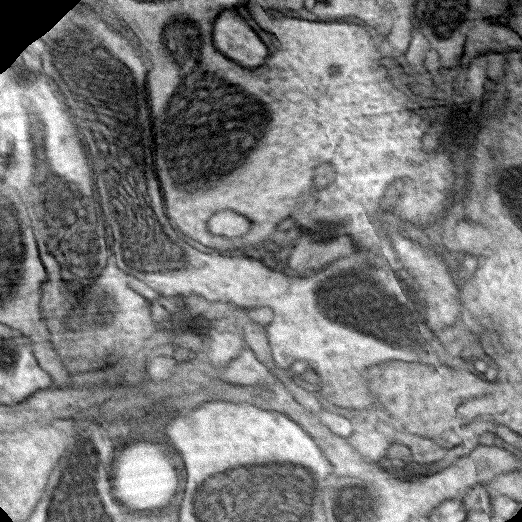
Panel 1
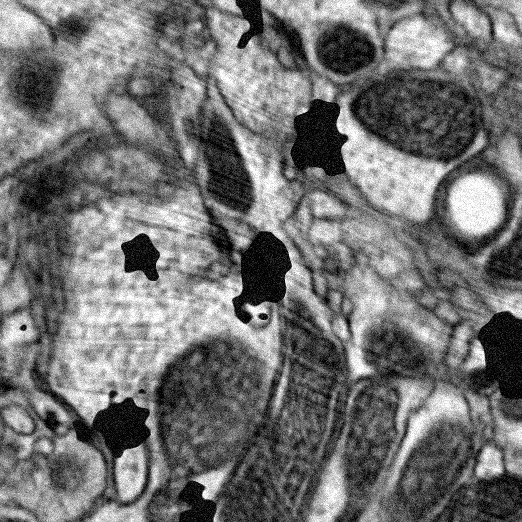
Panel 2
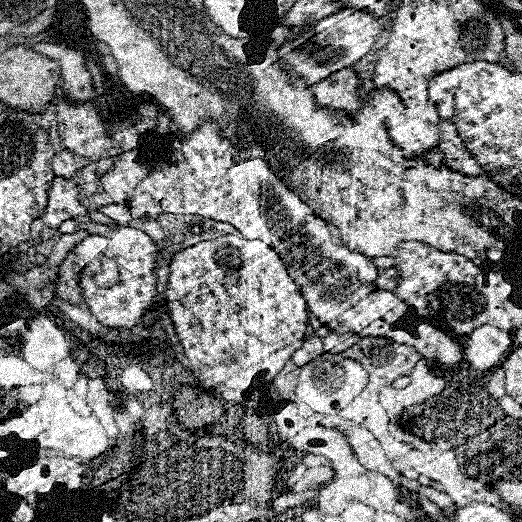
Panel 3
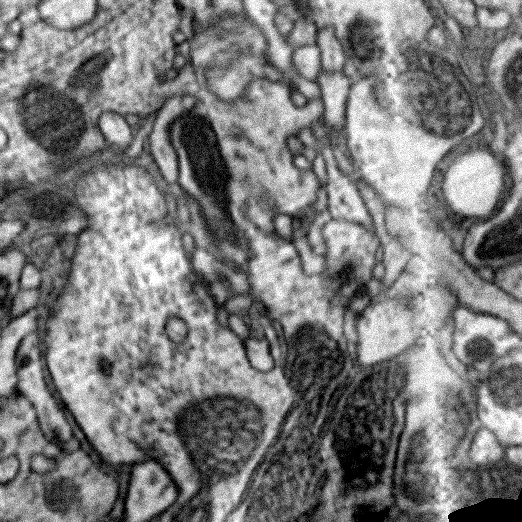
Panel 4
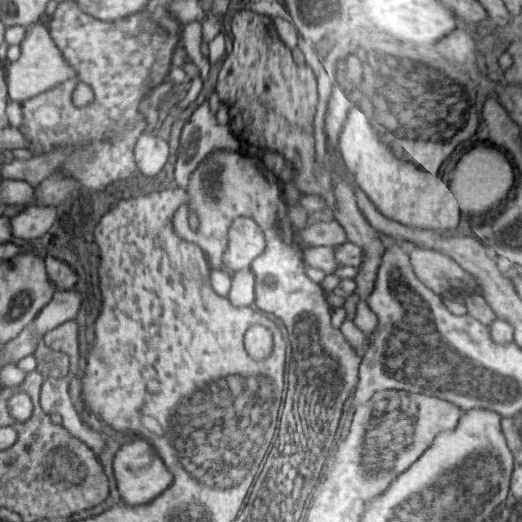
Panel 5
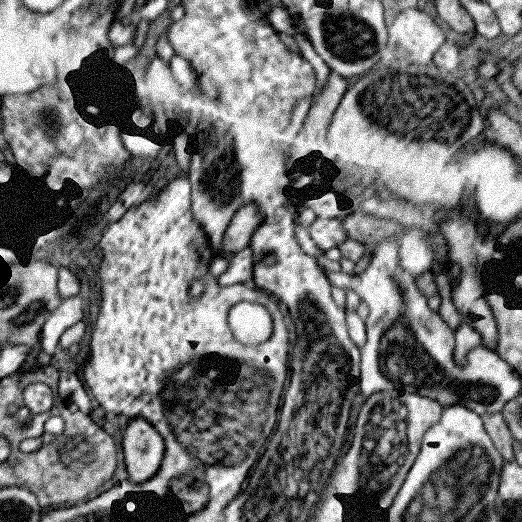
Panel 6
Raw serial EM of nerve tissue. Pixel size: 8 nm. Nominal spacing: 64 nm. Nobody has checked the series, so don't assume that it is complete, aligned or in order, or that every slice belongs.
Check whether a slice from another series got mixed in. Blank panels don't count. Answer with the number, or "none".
3

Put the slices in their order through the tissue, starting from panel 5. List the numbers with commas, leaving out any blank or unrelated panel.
5, 6, 2, 1, 4

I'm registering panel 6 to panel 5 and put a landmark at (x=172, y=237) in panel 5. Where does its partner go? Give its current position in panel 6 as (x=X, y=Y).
(x=181, y=228)

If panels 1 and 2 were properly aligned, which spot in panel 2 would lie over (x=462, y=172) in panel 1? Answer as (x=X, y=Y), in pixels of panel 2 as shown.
(x=68, y=145)

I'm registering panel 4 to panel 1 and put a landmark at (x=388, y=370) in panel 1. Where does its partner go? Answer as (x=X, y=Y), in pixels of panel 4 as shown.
(x=226, y=98)

